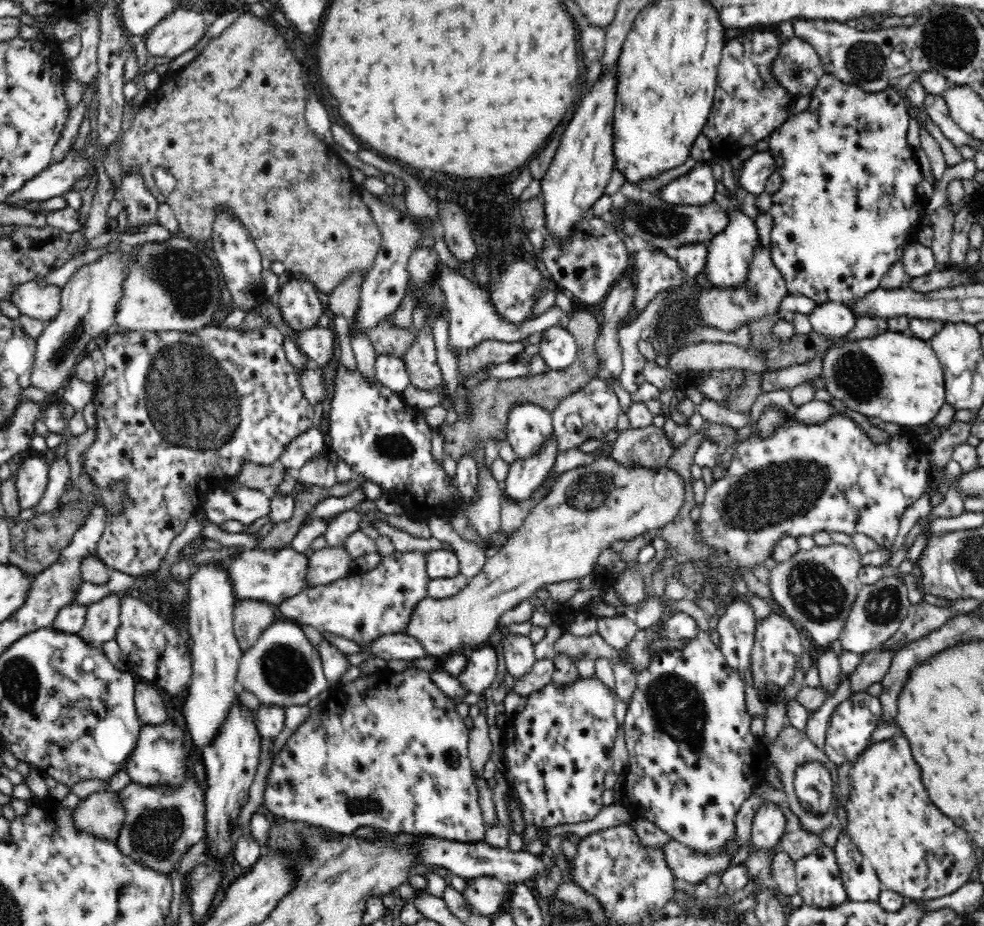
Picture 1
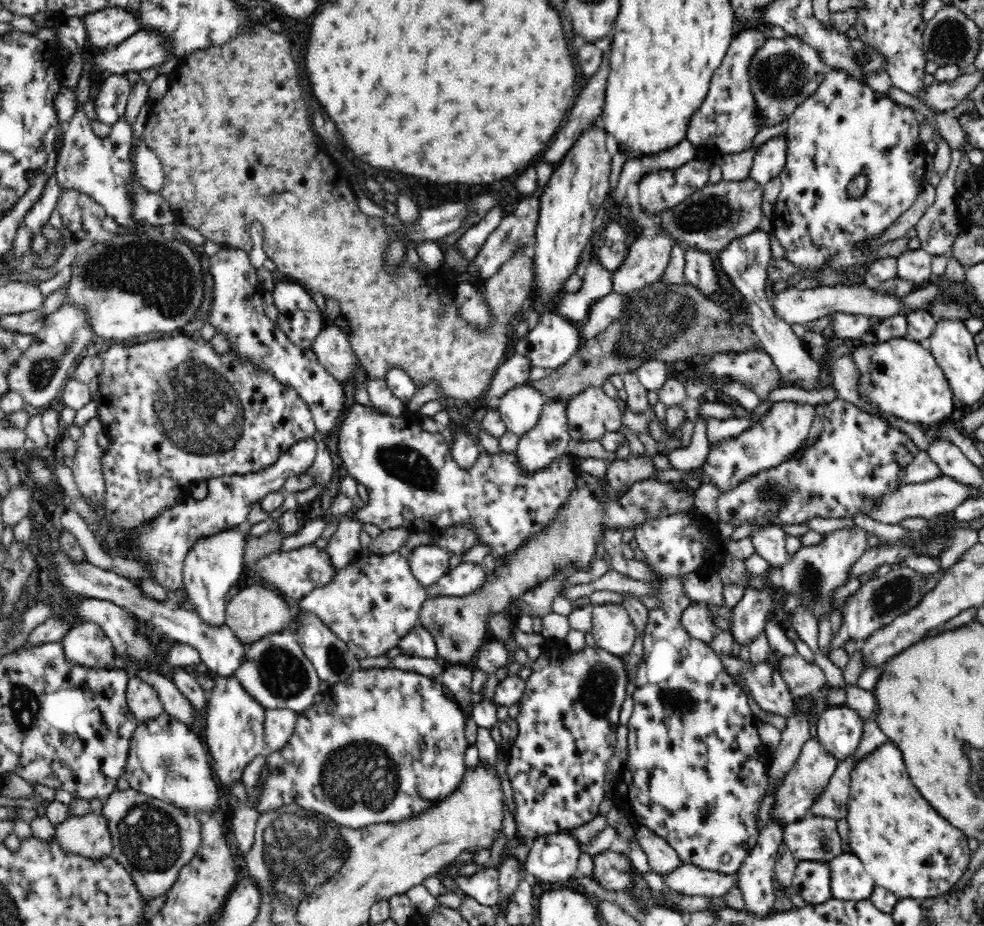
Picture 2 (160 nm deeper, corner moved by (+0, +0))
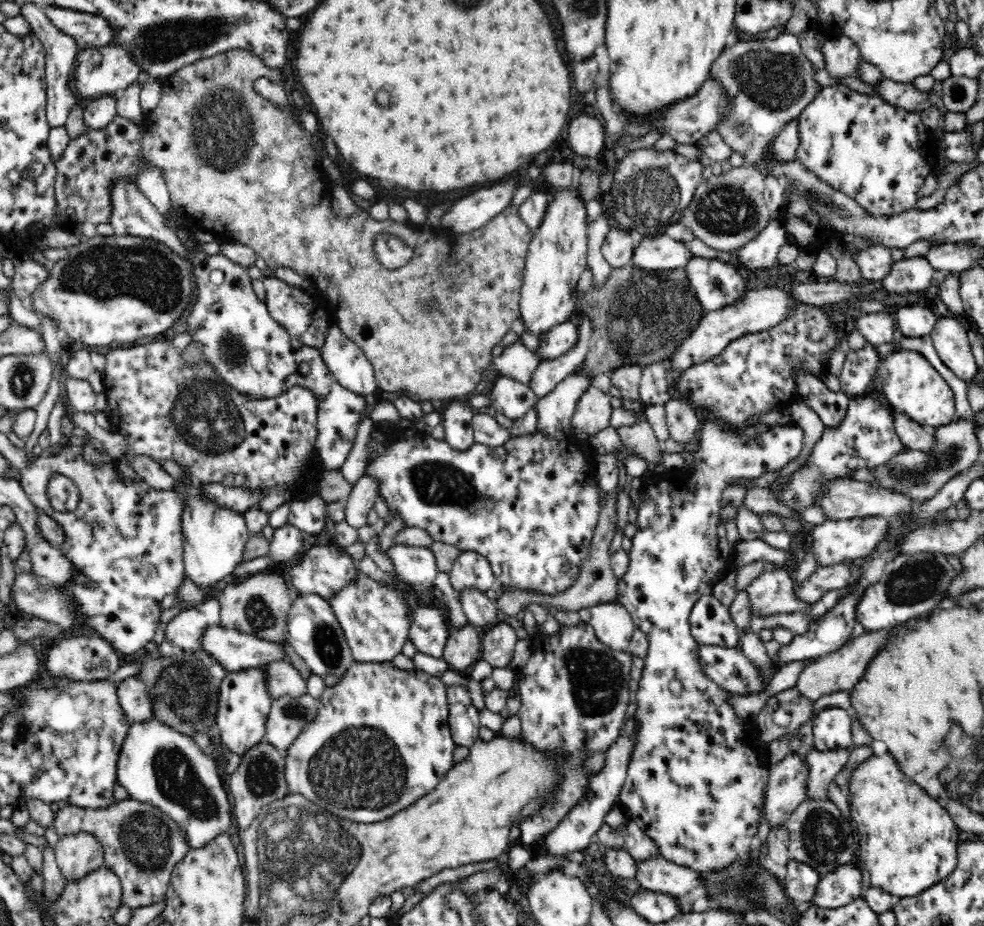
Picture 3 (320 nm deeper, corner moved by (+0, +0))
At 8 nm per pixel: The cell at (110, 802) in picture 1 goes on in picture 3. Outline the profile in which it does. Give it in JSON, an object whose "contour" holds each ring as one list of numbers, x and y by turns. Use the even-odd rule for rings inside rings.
{"contour":[[92,831,60,835,54,850,55,861,66,882,104,865,104,847]]}

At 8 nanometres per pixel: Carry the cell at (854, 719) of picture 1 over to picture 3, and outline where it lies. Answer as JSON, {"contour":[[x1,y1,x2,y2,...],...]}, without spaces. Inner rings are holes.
{"contour":[[829,706,812,720,815,747,820,751,848,749,852,743,852,712,841,707]]}

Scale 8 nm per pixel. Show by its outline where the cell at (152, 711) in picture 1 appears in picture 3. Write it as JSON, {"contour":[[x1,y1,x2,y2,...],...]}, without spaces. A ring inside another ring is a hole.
{"contour":[[133,677,120,682,117,696,119,697,119,704,131,725,153,718,153,698,142,678]]}

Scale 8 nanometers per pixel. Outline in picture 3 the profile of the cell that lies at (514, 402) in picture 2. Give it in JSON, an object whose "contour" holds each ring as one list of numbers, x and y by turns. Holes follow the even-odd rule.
{"contour":[[494,376,489,379,491,411,502,413,510,420,524,418,537,405,538,395,530,385,510,377]]}

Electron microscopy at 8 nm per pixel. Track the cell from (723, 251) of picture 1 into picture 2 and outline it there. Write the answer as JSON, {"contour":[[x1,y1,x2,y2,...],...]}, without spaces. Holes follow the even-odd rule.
{"contour":[[754,229,750,234,732,240,726,248,722,248,722,250,713,255,718,259,720,272,730,280,732,288,740,296,744,296,743,302,746,310,750,312,750,323,753,326,757,340,760,340,760,345,771,357,786,384,806,391,820,390,822,388,820,385,820,367,808,354,808,351,803,346,803,341,792,331,792,325,783,319,781,320,775,314,772,301,764,292,768,263,773,258,772,251,770,251,769,233,762,231,762,229]]}

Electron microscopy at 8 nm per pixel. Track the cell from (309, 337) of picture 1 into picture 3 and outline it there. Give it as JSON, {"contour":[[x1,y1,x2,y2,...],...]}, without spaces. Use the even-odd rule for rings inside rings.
{"contour":[[333,319,320,353,328,370,343,387,362,397,380,392,371,362]]}

